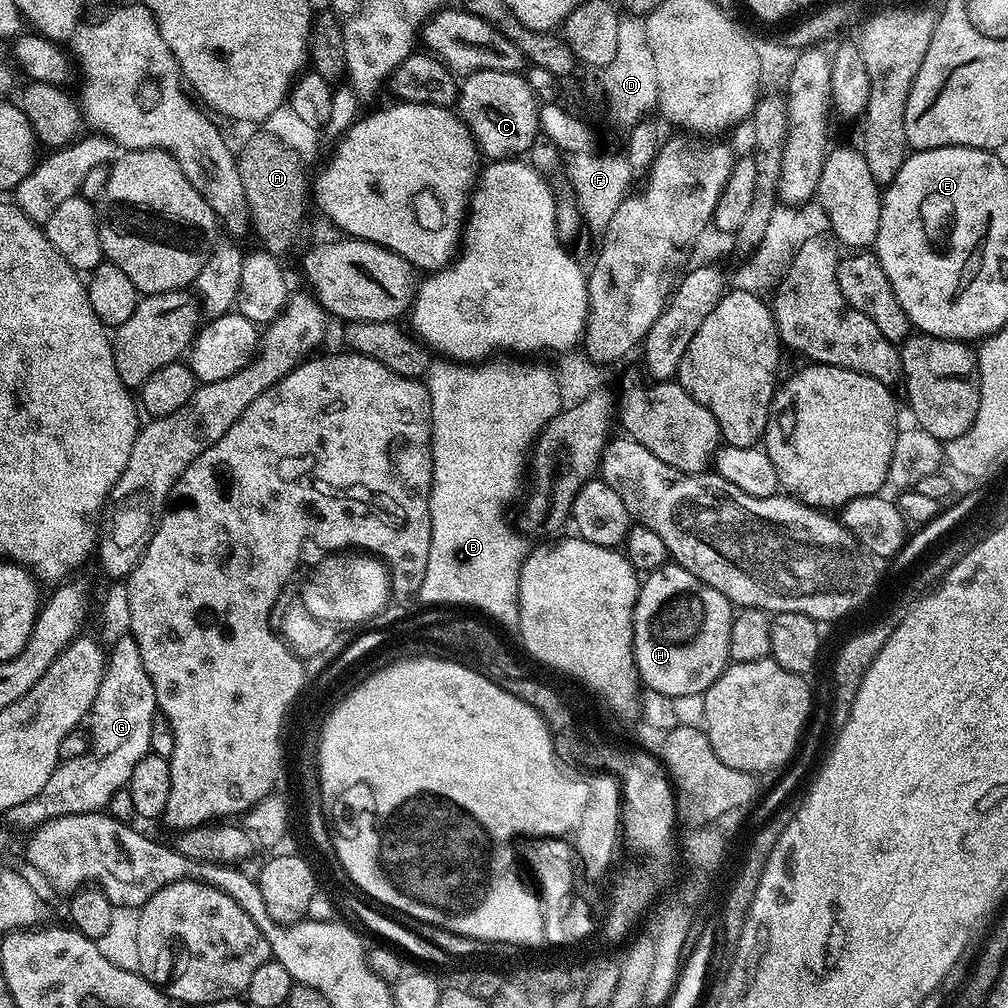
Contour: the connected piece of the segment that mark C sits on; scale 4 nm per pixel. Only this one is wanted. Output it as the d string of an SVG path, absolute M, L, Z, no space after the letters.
M482 70L463 77L458 88L458 115L489 161L520 158L529 151L541 133L540 107L527 79L514 72Z

